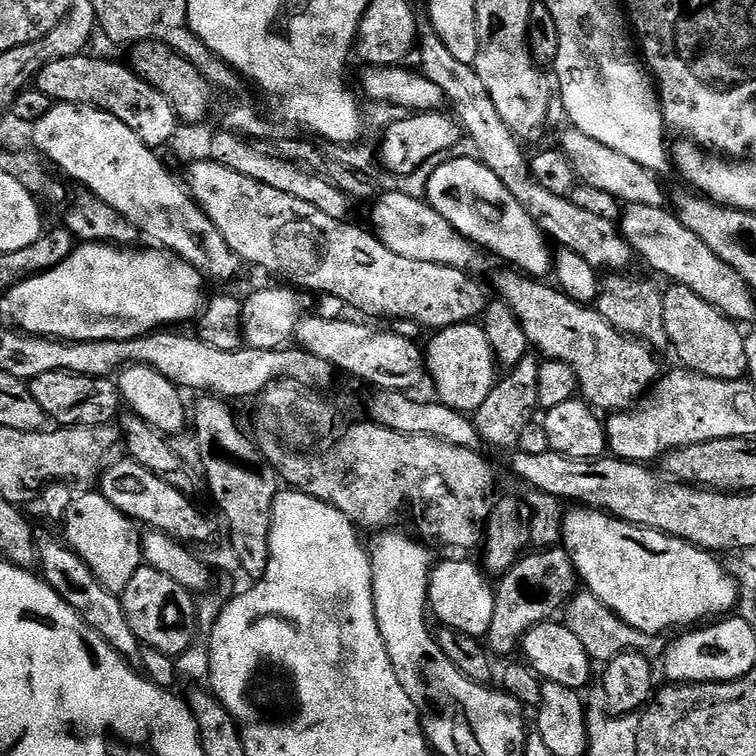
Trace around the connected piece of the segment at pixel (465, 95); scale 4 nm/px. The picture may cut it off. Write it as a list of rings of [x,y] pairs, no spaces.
[[[421,23],[418,32],[419,71],[423,72],[426,78],[430,78],[434,86],[438,86],[450,108],[452,104],[451,115],[458,121],[463,135],[472,142],[475,155],[498,176],[502,186],[510,190],[510,194],[518,200],[522,210],[530,214],[530,218],[540,227],[545,237],[553,245],[570,250],[574,254],[582,254],[582,258],[586,258],[586,262],[590,262],[590,266],[594,266],[601,273],[627,273],[631,269],[628,267],[631,266],[632,260],[634,261],[634,253],[619,227],[613,221],[574,206],[572,199],[567,196],[550,194],[546,186],[539,184],[532,176],[526,156],[524,160],[524,152],[520,149],[521,141],[502,122],[498,110],[494,110],[494,104],[490,102],[475,67],[458,62],[458,58],[454,58],[454,54],[450,54],[450,50],[443,45],[442,38],[438,38],[438,34],[432,31],[431,24]]]

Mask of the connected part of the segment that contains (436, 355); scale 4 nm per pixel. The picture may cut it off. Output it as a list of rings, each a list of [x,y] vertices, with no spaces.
[[[476,322],[442,328],[433,336],[436,337],[429,342],[428,348],[423,349],[423,353],[430,384],[432,380],[440,395],[437,396],[439,403],[465,414],[476,413],[498,379],[498,365],[496,355],[490,350],[490,338],[486,338],[483,327]]]

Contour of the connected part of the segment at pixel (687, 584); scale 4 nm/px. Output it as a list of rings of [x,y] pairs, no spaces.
[[[572,506],[565,511],[562,547],[572,559],[583,587],[593,592],[615,616],[622,618],[622,622],[639,632],[664,634],[667,633],[667,628],[684,630],[707,621],[707,616],[723,617],[731,613],[731,608],[738,604],[738,580],[716,561],[719,559],[713,553],[658,530],[627,524],[624,520],[617,520],[594,508]]]

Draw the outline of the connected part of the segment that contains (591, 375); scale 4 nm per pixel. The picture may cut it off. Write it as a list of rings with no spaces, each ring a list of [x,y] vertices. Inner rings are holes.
[[[519,270],[507,271],[492,280],[495,295],[506,302],[522,330],[526,330],[529,345],[544,360],[564,362],[574,370],[579,395],[587,404],[604,414],[623,412],[656,383],[662,367],[647,343],[614,330],[595,307],[574,302],[559,287]]]

